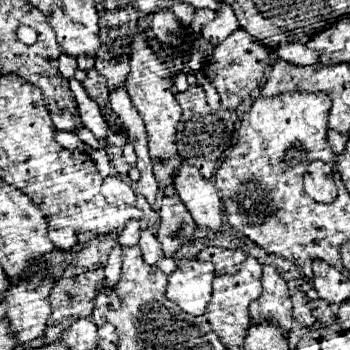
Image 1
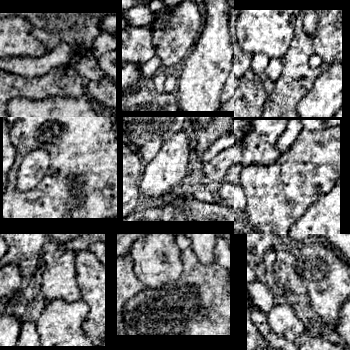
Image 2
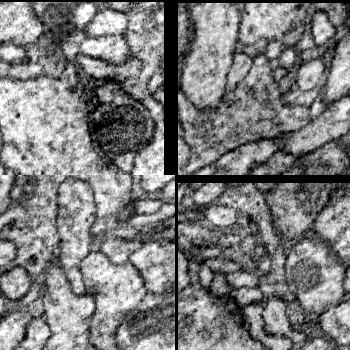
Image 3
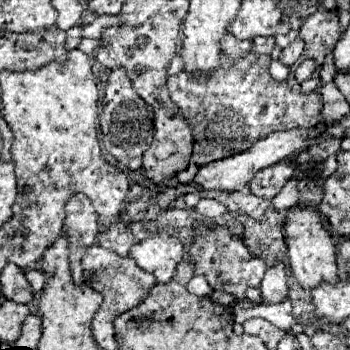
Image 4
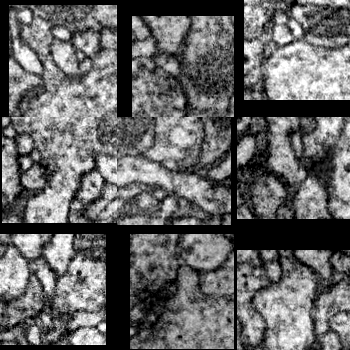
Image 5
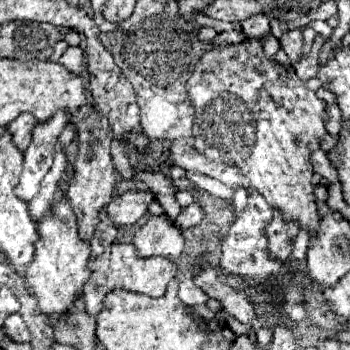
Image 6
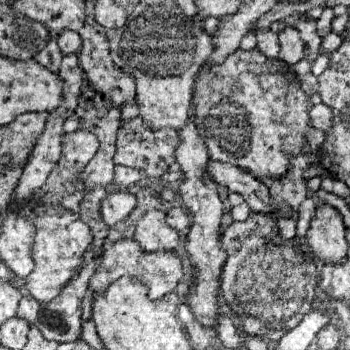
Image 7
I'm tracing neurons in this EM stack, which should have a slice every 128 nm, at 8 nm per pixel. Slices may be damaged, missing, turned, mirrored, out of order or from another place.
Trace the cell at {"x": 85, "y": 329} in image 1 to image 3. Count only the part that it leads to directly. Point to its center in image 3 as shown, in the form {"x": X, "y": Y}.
{"x": 276, "y": 324}

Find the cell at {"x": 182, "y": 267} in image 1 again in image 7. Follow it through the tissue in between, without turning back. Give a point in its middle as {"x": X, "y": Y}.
{"x": 152, "y": 234}

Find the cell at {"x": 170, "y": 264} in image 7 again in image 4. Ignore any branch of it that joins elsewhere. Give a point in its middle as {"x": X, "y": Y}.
{"x": 123, "y": 285}

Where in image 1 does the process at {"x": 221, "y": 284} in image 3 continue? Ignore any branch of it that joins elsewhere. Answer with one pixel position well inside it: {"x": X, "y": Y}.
{"x": 151, "y": 250}

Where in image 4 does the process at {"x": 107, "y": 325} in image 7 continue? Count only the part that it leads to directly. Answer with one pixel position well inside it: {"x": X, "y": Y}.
{"x": 180, "y": 347}

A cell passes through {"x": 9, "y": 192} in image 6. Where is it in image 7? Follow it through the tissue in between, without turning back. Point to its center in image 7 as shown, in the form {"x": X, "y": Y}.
{"x": 15, "y": 246}

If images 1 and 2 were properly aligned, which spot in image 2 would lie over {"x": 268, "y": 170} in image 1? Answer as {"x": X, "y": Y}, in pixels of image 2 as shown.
{"x": 83, "y": 155}

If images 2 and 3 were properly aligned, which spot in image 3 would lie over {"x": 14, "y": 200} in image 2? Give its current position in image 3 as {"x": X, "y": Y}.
{"x": 11, "y": 215}

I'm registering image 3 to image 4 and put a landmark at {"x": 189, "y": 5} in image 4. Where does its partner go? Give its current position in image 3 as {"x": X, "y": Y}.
{"x": 191, "y": 7}

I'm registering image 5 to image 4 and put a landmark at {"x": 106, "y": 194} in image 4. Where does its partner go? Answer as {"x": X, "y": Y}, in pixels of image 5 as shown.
{"x": 246, "y": 180}

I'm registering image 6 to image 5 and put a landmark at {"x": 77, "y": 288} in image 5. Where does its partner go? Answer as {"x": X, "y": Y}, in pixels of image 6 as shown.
{"x": 261, "y": 294}

